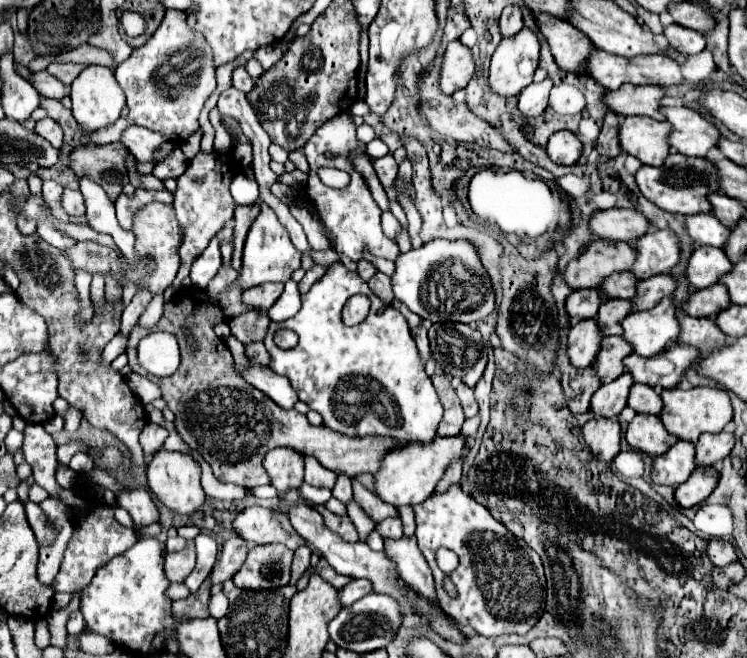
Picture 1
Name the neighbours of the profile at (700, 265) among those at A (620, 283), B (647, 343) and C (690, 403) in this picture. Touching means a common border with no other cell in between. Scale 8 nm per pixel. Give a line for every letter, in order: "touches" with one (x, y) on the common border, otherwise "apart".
A: apart
B: apart
C: apart

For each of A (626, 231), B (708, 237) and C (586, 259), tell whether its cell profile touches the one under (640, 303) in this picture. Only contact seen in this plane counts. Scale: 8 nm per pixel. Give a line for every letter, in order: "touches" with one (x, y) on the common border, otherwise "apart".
A: apart
B: apart
C: apart

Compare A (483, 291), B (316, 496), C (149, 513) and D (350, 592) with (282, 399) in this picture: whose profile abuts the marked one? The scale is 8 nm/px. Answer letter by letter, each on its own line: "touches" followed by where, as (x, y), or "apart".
A: apart
B: apart
C: apart
D: apart

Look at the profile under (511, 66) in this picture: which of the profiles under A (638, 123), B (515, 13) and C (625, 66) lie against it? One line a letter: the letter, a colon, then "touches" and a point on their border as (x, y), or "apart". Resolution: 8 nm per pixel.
A: apart
B: touches (513, 34)
C: apart

